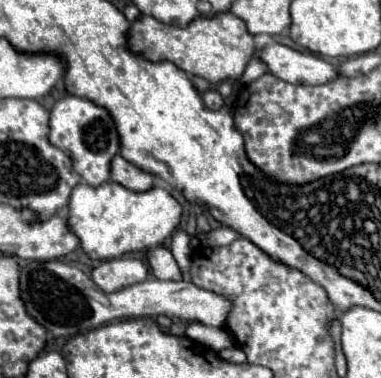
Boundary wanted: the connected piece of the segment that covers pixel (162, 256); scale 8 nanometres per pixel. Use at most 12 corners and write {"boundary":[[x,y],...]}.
{"boundary":[[167,246],[147,250],[155,278],[179,280],[181,270]]}

